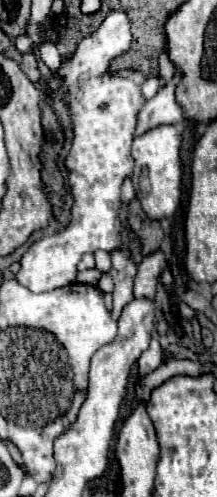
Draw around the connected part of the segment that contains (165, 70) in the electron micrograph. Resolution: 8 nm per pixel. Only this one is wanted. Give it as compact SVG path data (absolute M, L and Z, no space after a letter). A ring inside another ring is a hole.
M167 50L159 56L159 76L161 76L161 86L169 82L175 74L175 64L171 64L171 58L167 56Z

